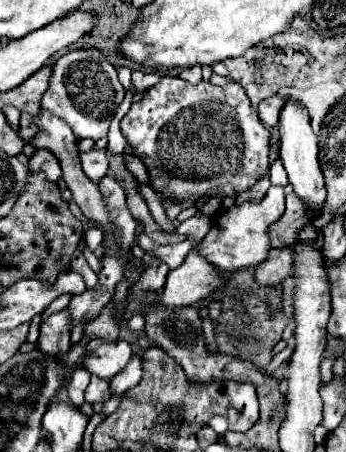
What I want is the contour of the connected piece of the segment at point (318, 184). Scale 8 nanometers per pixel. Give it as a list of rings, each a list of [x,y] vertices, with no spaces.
[[[288,96],[286,98],[286,104],[280,112],[280,158],[282,158],[282,164],[288,172],[288,180],[294,188],[294,192],[310,206],[310,208],[318,208],[324,198],[326,198],[326,192],[324,192],[324,176],[322,176],[322,170],[318,166],[318,138],[310,126],[310,116],[308,116],[308,110],[306,106],[302,104],[302,100],[298,98],[292,98]]]

